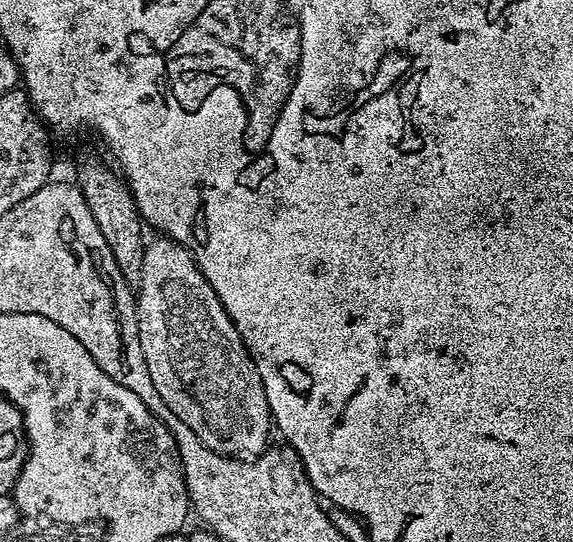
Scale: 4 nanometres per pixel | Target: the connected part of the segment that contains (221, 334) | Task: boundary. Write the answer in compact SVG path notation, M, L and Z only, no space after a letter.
M159 235L156 238L156 241L148 240L143 246L141 279L137 286L137 292L139 292L139 357L143 364L148 367L149 376L153 379L153 385L156 387L158 394L161 395L161 398L163 398L166 407L169 407L174 420L179 425L180 423L183 424L192 433L190 436L196 442L198 442L197 440L200 441L198 444L202 448L211 449L214 453L222 455L222 457L237 457L240 459L259 457L264 449L268 448L269 441L267 441L267 436L273 433L271 412L269 411L269 403L265 399L265 387L261 383L261 375L257 375L257 367L253 363L253 359L249 355L249 351L245 347L237 327L233 327L233 323L229 319L221 299L217 299L213 287L209 287L205 275L201 275L201 271L197 267L191 252L183 245L178 245L177 242L172 241L169 237Z

